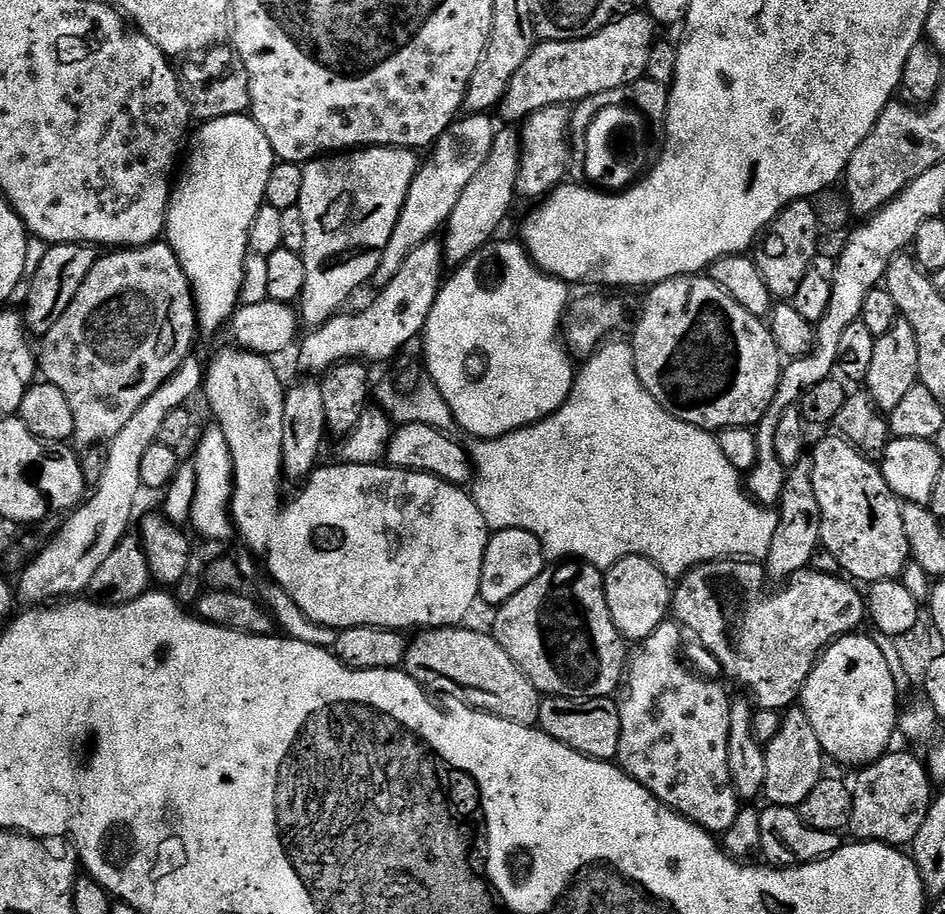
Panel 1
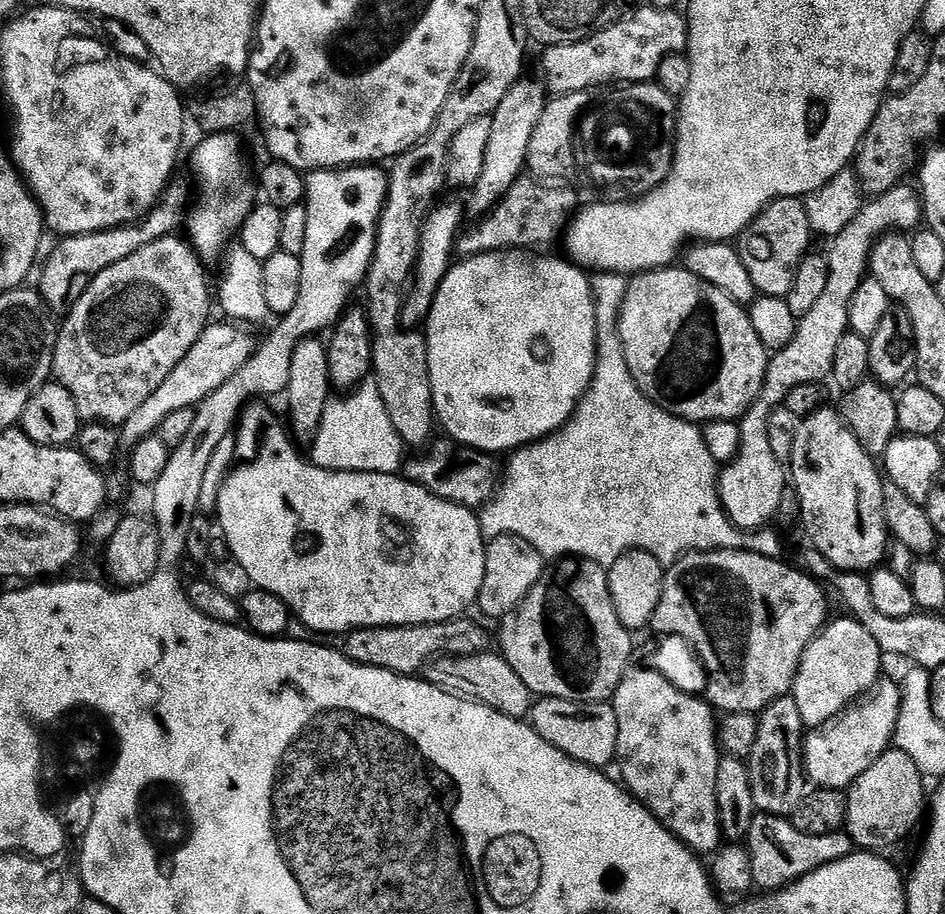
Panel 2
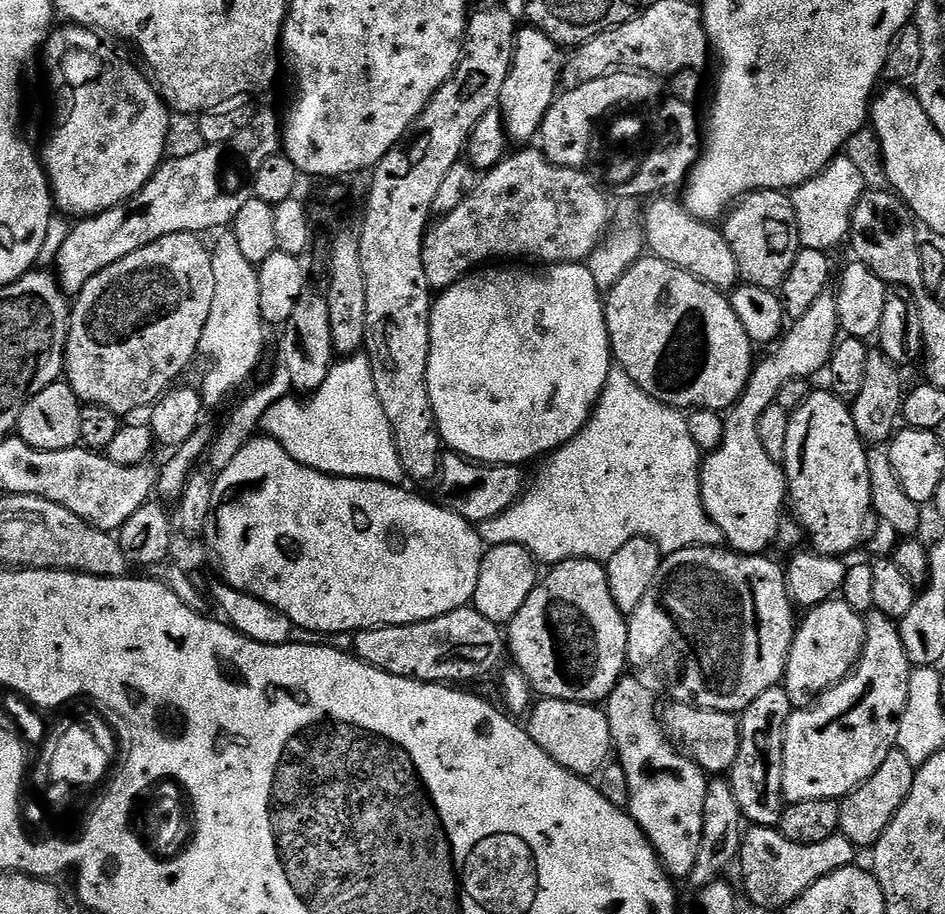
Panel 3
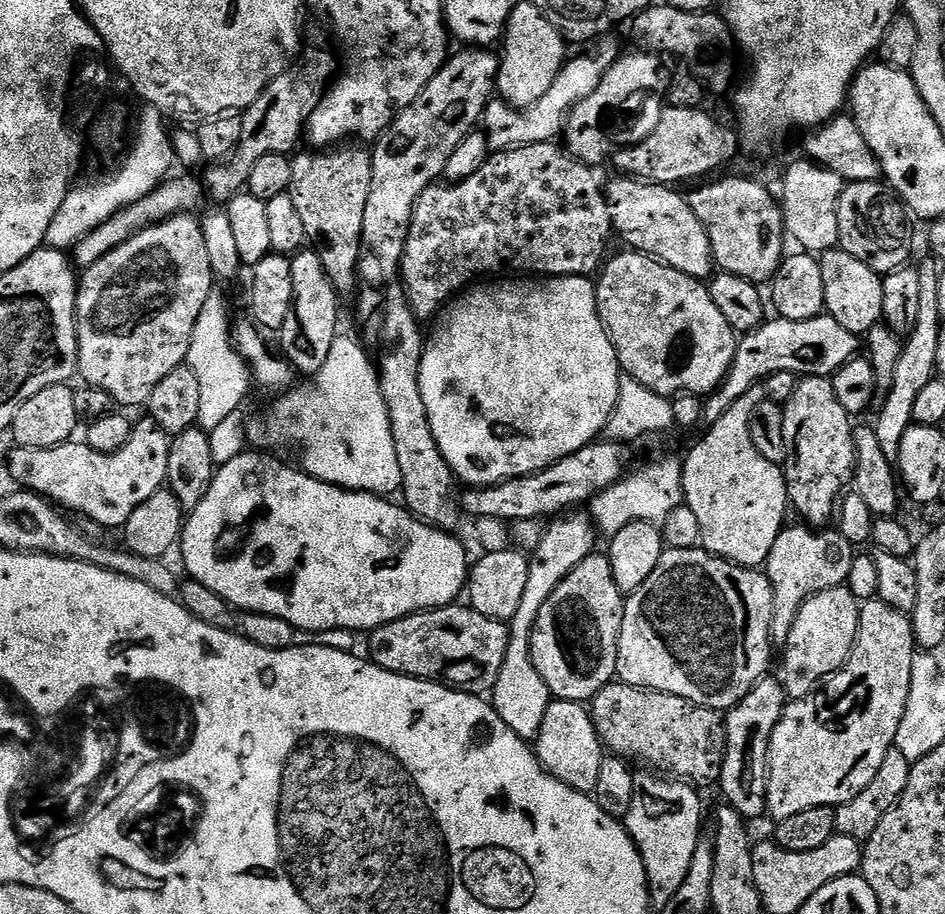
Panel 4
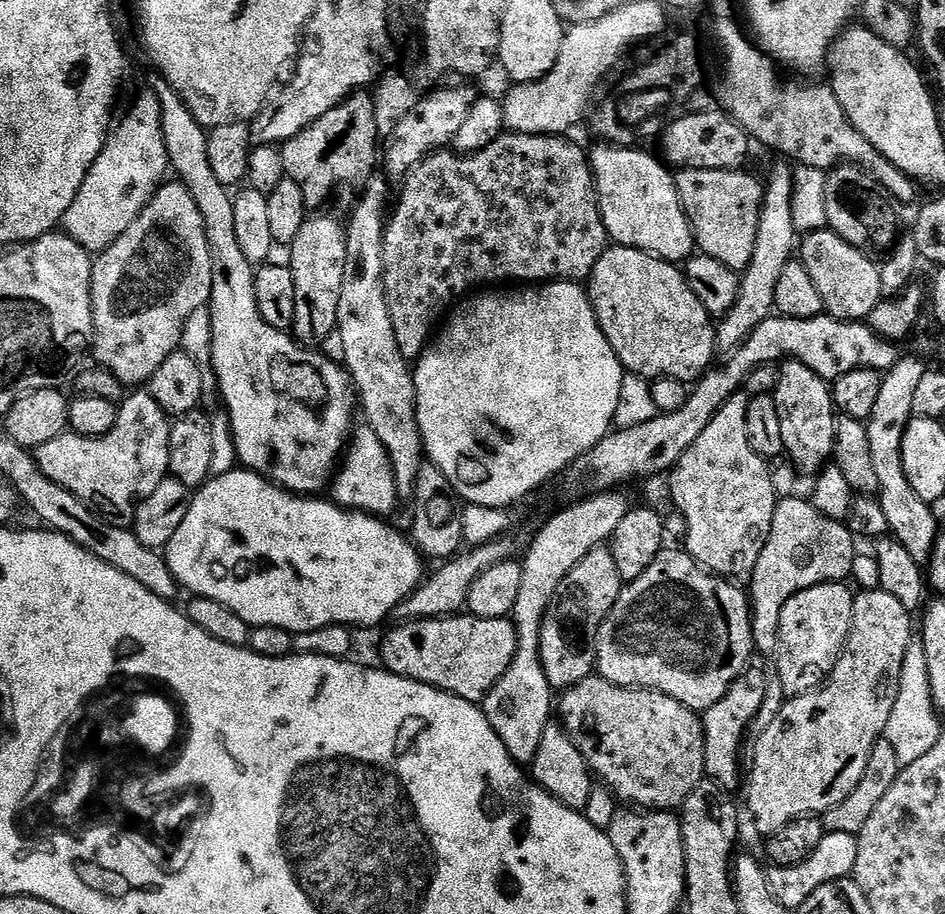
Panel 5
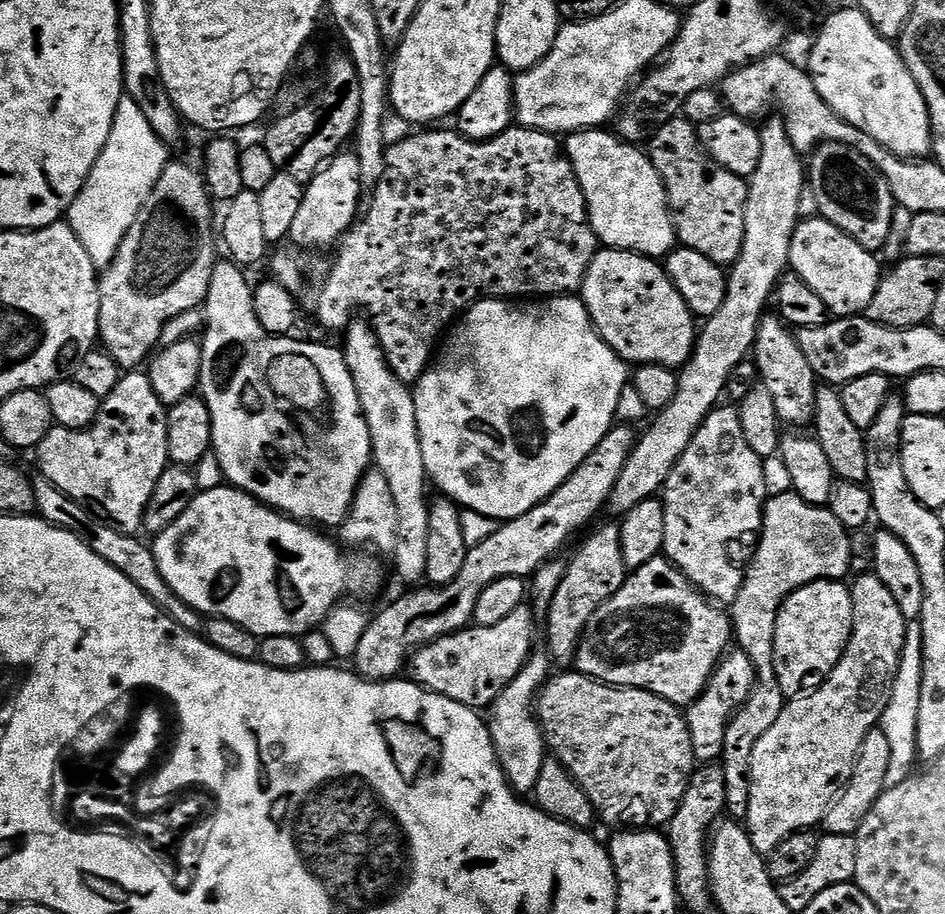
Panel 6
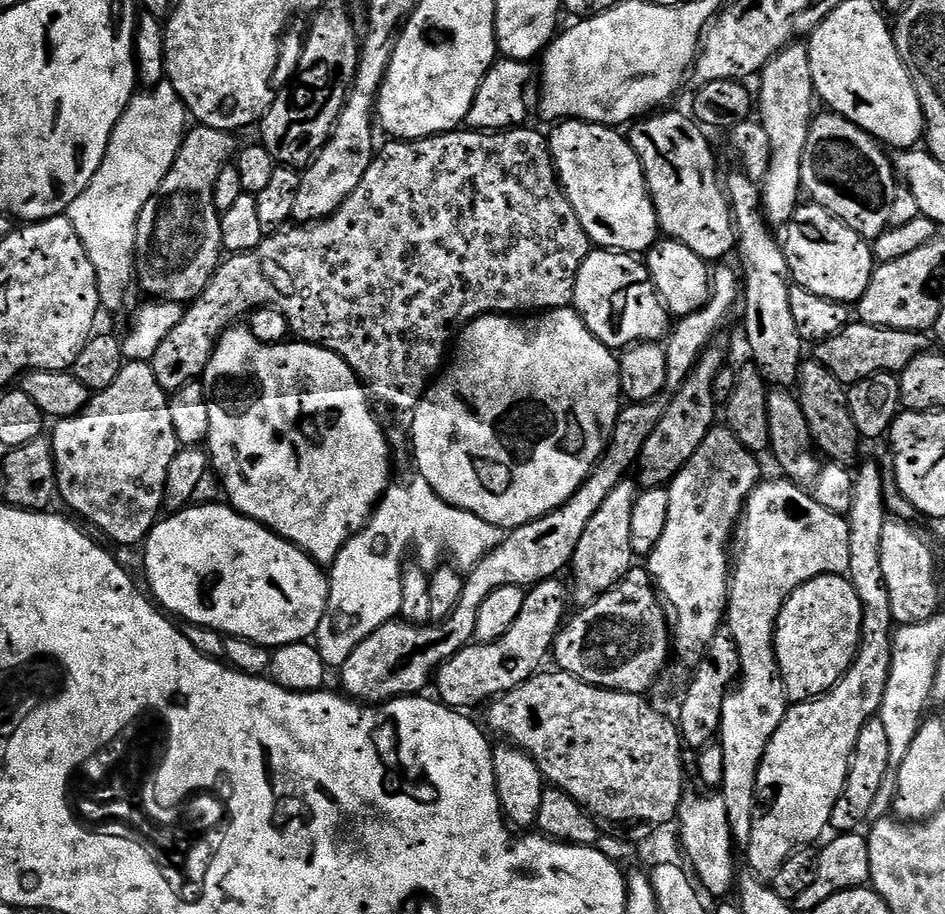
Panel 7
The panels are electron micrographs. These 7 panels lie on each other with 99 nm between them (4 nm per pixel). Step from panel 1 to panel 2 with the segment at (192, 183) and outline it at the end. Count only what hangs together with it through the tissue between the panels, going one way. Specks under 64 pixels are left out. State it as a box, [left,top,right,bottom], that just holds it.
[186,132,258,262]

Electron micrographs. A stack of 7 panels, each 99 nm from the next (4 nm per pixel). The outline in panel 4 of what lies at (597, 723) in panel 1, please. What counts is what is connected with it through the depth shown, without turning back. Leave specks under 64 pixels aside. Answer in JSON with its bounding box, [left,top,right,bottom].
[534,699,606,792]

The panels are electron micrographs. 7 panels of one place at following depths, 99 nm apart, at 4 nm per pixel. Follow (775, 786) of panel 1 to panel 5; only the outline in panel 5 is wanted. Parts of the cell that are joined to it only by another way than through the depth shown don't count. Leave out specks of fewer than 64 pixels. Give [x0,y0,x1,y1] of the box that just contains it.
[702,666,768,790]

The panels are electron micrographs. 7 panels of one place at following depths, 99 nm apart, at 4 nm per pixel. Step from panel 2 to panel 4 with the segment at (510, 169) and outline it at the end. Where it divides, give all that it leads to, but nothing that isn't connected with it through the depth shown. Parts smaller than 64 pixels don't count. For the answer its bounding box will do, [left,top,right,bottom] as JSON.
[496,2,566,108]

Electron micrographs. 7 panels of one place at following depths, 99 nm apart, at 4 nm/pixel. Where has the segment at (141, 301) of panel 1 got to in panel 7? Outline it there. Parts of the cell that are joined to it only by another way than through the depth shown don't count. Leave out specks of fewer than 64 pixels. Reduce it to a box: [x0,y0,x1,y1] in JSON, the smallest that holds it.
[134,126,237,302]

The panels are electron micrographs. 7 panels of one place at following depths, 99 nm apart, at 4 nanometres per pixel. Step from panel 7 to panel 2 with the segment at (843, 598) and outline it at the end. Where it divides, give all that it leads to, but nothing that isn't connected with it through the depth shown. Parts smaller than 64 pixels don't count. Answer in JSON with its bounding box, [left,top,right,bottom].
[790,619,882,729]

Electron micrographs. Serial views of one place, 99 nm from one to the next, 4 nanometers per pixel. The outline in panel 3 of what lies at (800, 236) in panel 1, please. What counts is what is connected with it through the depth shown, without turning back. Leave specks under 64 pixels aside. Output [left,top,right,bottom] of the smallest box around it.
[722,190,801,290]

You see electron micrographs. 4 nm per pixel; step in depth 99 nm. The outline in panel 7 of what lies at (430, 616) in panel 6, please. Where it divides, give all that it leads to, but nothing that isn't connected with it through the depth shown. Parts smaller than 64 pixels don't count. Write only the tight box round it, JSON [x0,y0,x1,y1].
[338,268,742,706]

